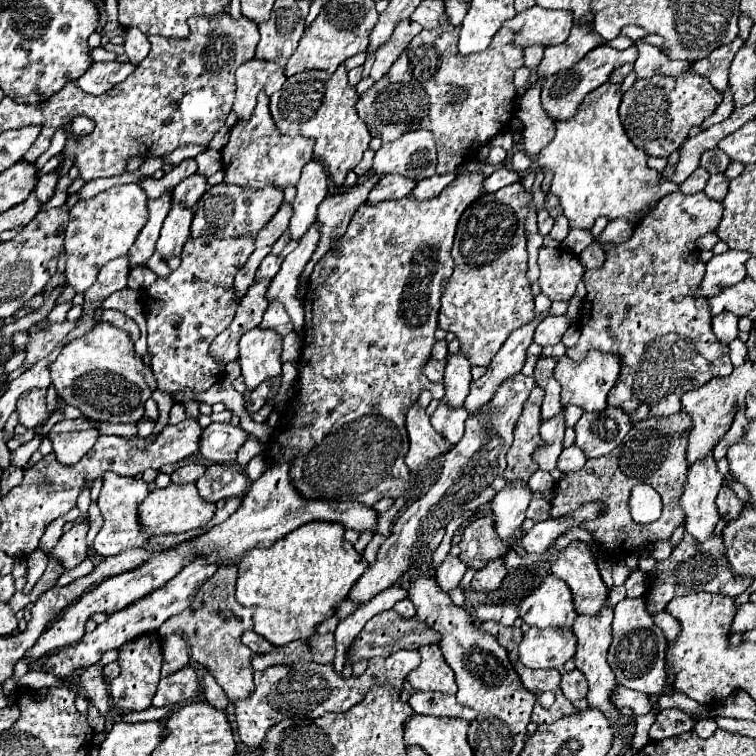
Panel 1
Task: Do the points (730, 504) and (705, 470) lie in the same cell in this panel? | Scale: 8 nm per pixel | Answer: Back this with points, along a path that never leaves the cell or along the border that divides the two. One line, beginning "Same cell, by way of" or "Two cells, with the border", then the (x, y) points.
Two cells, with the border (721, 518), (719, 516), (715, 502), (716, 497), (718, 496), (718, 493), (720, 492), (720, 489), (723, 486)

